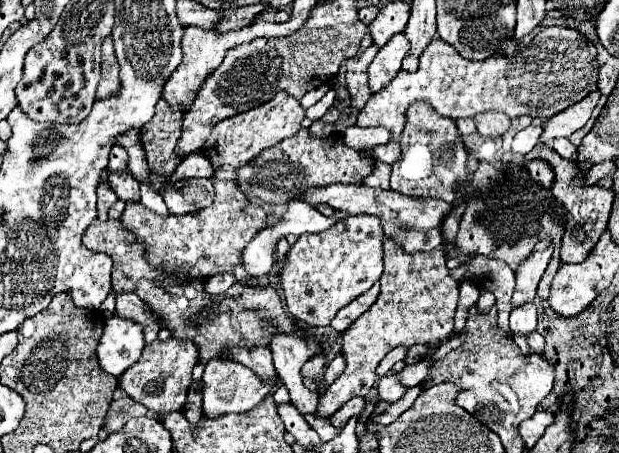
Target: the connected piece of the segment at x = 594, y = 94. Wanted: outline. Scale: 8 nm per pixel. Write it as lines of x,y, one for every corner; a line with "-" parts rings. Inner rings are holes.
591,91
583,101
577,101
569,109
547,119
543,135
541,135
541,143
557,139
557,137
571,137
575,131
579,131
589,121
591,111
597,105
599,97
601,97
599,91

